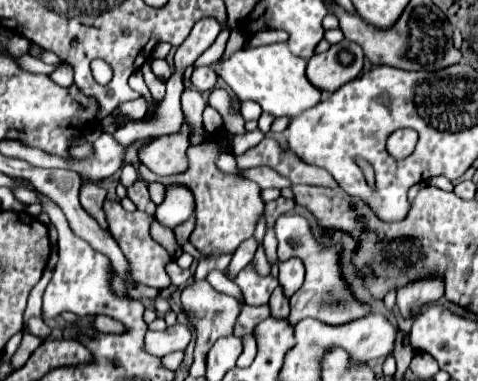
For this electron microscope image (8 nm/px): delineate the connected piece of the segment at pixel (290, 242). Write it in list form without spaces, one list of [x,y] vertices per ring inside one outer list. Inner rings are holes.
[[[280,216],[274,224],[274,232],[278,238],[278,258],[280,260],[288,260],[292,256],[302,258],[304,266],[306,266],[306,280],[302,284],[300,290],[294,292],[294,296],[290,298],[290,322],[296,324],[304,318],[316,318],[320,322],[338,326],[356,318],[362,318],[368,314],[368,306],[358,304],[348,290],[344,288],[342,280],[340,280],[340,270],[338,270],[338,248],[332,246],[320,246],[312,234],[310,234],[310,226],[306,222],[306,218],[302,216]]]

